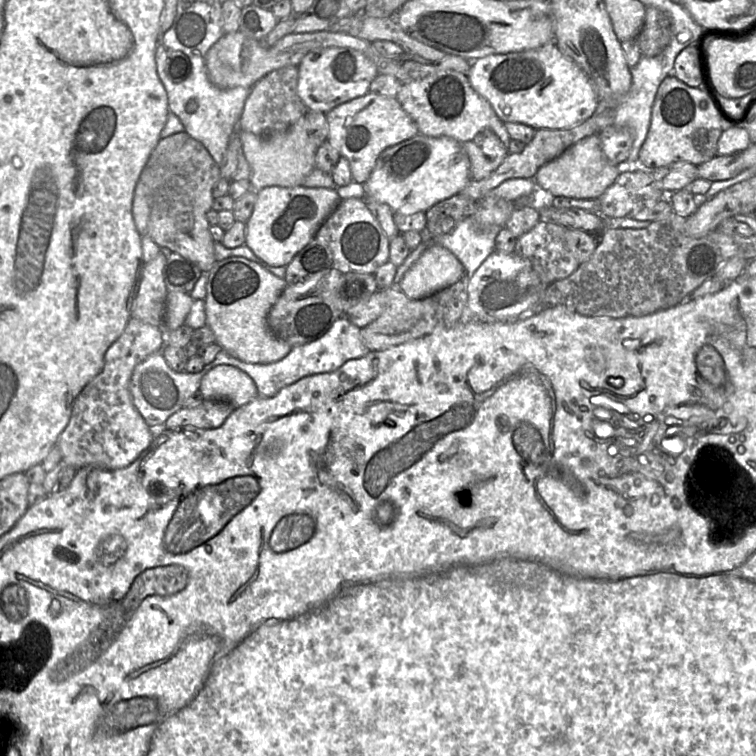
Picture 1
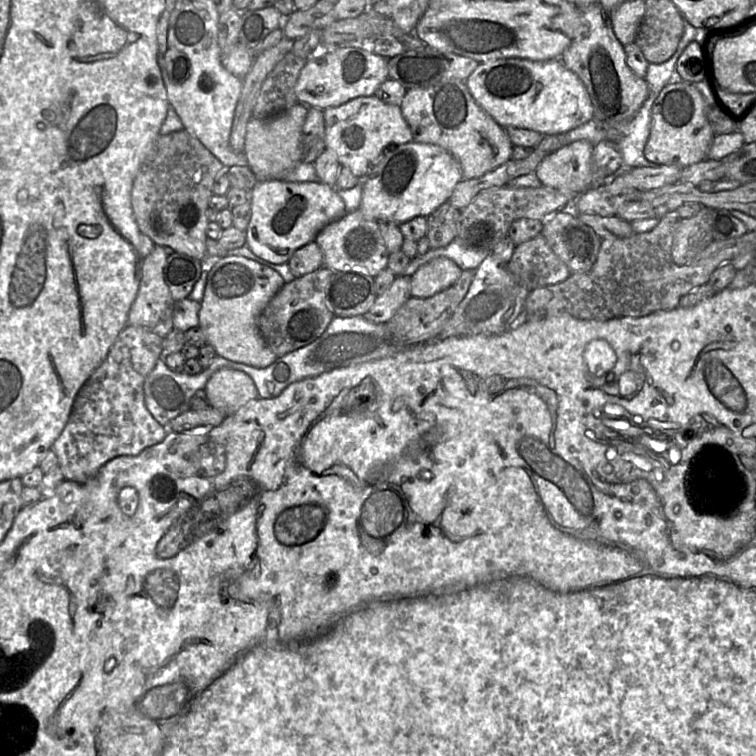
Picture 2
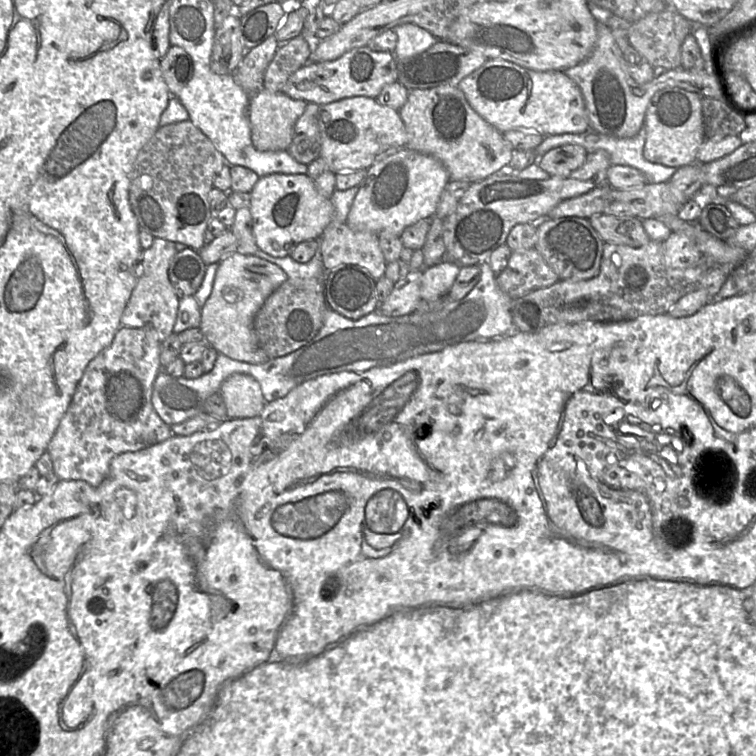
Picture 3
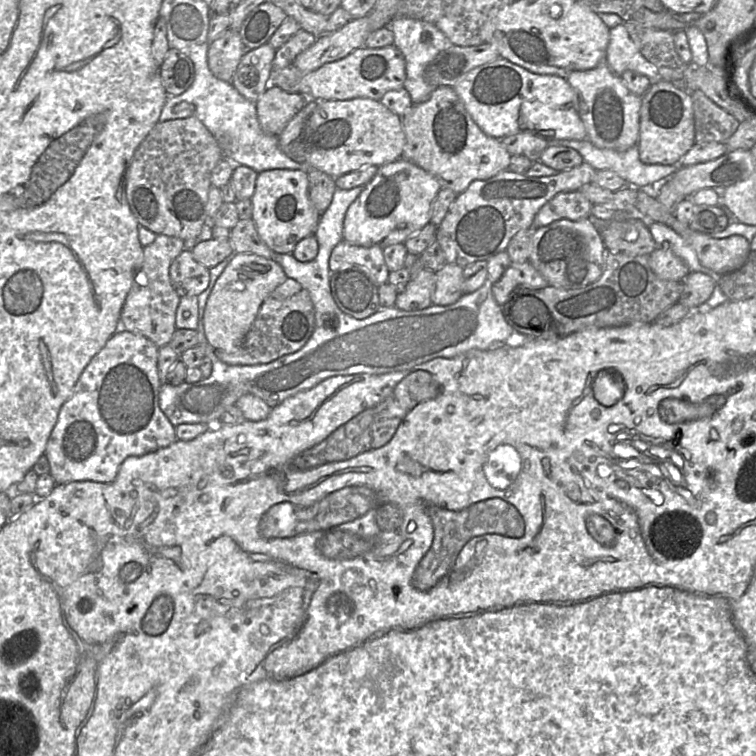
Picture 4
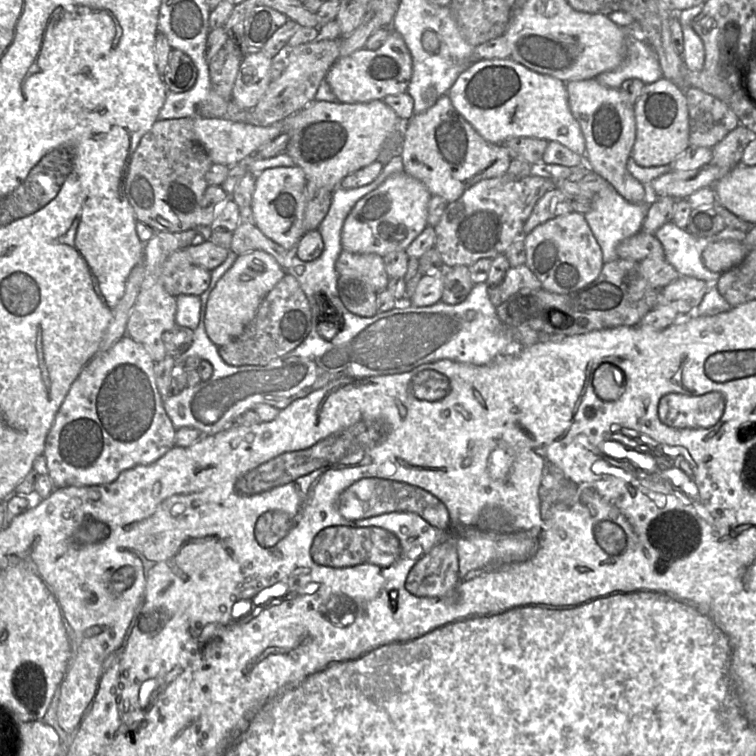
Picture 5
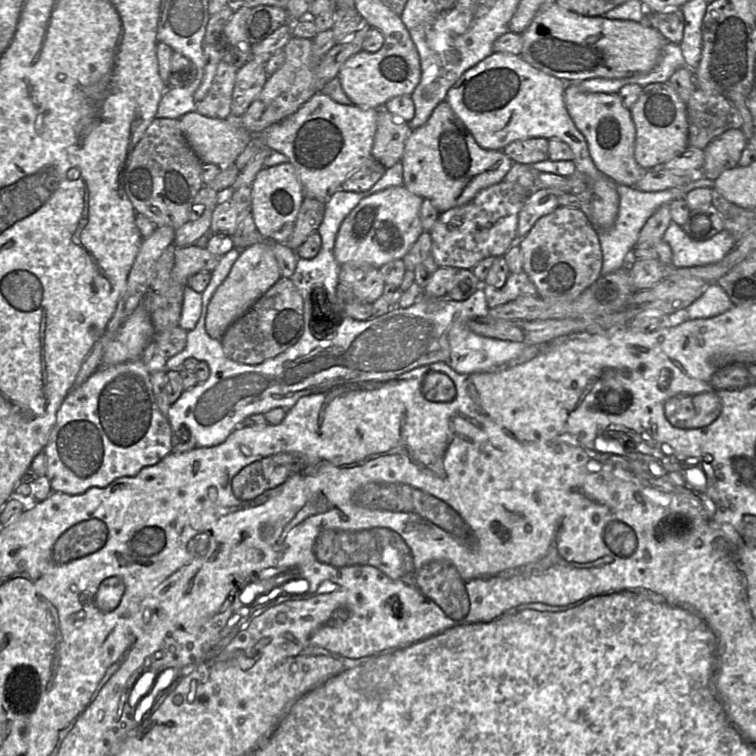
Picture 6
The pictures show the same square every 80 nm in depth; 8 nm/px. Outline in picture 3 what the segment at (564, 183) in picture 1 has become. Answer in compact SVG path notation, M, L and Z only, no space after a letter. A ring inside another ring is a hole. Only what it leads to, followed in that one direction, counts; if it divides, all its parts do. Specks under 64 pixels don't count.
M566 144L553 148L539 157L537 164L551 176L568 176L580 168L587 156L579 145Z

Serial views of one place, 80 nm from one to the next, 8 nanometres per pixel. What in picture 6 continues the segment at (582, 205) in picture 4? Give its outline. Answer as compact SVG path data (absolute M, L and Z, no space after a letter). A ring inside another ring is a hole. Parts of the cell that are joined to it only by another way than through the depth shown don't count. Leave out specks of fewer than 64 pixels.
M536 188L529 195L518 215L517 236L522 239L531 230L535 222L559 207L558 197L562 191Z

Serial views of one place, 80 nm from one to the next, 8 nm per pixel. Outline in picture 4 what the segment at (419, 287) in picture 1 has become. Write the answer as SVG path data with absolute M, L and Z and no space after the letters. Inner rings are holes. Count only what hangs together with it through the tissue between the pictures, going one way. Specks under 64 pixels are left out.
M446 263L436 272L432 304L450 305L455 303L464 294L463 268L456 264Z

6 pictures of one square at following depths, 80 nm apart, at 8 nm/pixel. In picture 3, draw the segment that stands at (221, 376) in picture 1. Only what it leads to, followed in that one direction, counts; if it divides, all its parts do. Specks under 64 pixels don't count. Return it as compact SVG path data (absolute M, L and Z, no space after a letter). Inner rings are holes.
M248 374L230 375L218 393L226 406L228 419L255 417L266 405L259 383Z

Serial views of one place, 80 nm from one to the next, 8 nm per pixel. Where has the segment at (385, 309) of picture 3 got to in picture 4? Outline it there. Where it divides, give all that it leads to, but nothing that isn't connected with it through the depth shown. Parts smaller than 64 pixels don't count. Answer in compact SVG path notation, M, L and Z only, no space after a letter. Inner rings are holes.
M423 269L401 292L398 292L394 307L405 311L429 307L432 305L435 282L436 272Z

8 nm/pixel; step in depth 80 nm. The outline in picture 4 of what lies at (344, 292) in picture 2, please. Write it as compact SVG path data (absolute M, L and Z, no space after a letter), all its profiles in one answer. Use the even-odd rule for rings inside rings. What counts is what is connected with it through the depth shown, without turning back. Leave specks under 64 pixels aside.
M356 266L331 272L330 288L340 310L356 319L365 319L380 309L378 286Z

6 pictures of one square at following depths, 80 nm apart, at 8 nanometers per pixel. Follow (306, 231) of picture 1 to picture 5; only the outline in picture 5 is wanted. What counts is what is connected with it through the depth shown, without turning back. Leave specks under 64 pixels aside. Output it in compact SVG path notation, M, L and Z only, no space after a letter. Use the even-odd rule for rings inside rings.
M297 165L268 168L257 174L251 208L254 223L269 239L288 251L294 251L306 233L304 210L306 203L306 176Z

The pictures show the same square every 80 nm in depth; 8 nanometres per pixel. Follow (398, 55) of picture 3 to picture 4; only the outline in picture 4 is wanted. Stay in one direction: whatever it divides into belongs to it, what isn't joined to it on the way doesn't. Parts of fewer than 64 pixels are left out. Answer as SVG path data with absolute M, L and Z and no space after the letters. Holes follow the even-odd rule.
M396 17L389 25L393 35L393 45L401 52L405 60L406 80L404 88L409 93L413 104L420 104L427 101L436 87L433 87L425 80L425 69L443 50L453 44L436 26L431 23L406 18Z

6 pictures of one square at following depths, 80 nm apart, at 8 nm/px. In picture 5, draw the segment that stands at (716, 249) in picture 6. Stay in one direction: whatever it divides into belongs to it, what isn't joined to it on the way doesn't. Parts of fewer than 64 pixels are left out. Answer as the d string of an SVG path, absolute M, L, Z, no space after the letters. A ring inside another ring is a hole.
M673 221L664 224L654 234L661 242L665 258L680 276L690 276L713 285L721 274L708 270L702 261L704 249L711 243L721 240L744 242L747 232L725 227L710 237L696 237L686 228L678 227Z

